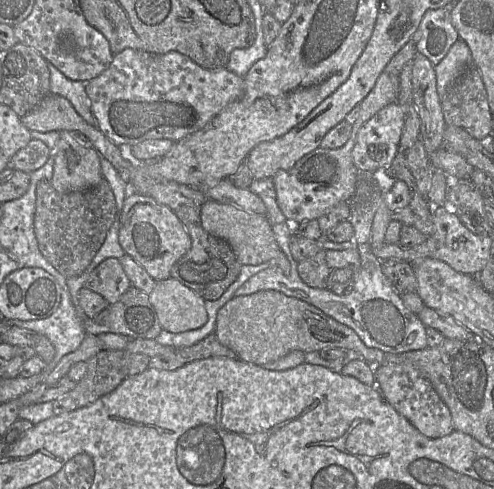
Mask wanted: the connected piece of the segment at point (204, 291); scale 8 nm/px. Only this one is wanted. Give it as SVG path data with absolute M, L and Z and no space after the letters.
M183 205L174 211L191 238L191 248L172 267L171 278L194 291L205 301L219 299L238 278L242 264L230 245L211 234L201 224L201 206Z

